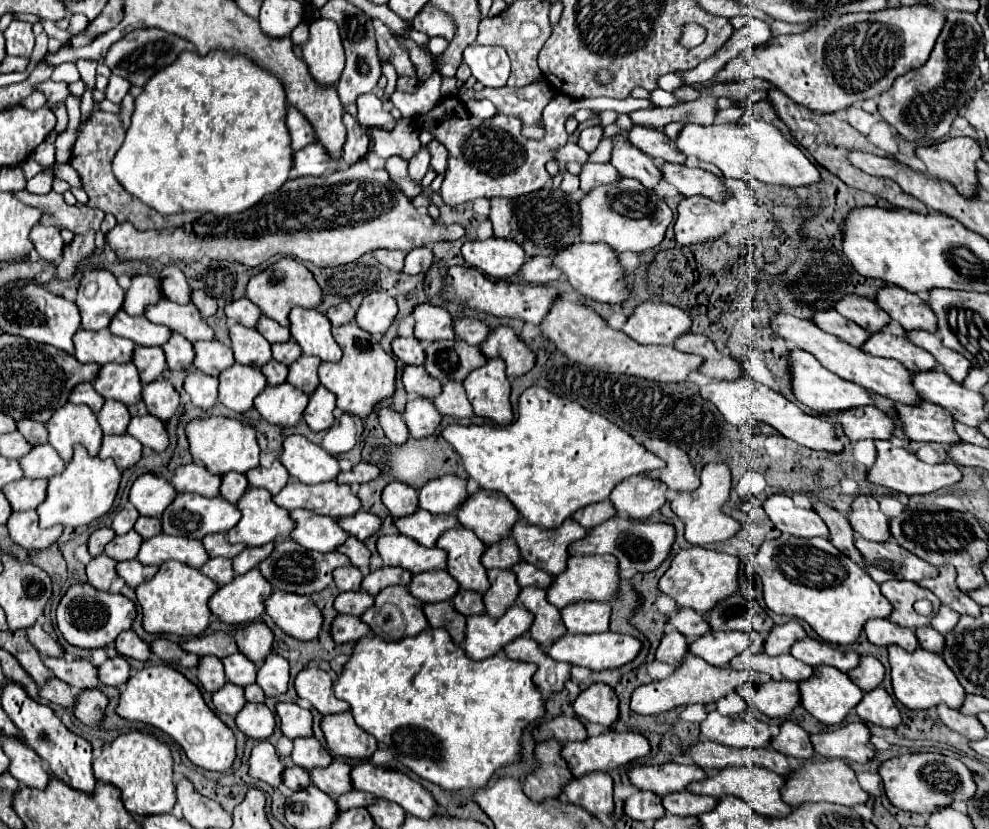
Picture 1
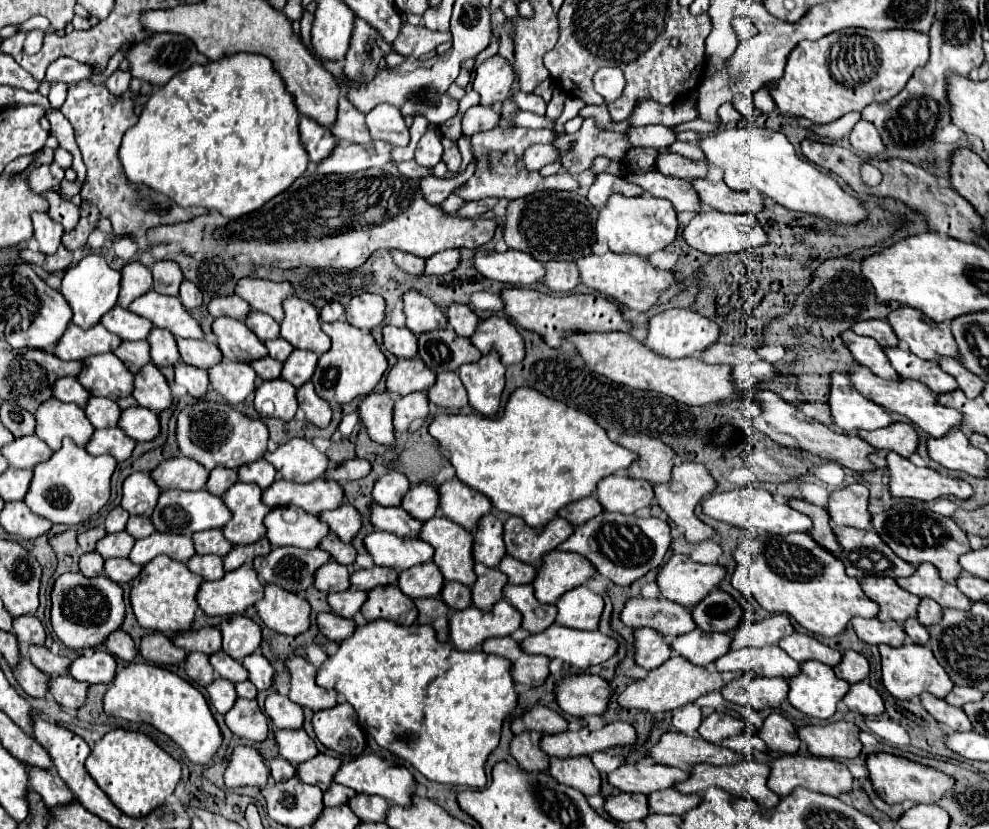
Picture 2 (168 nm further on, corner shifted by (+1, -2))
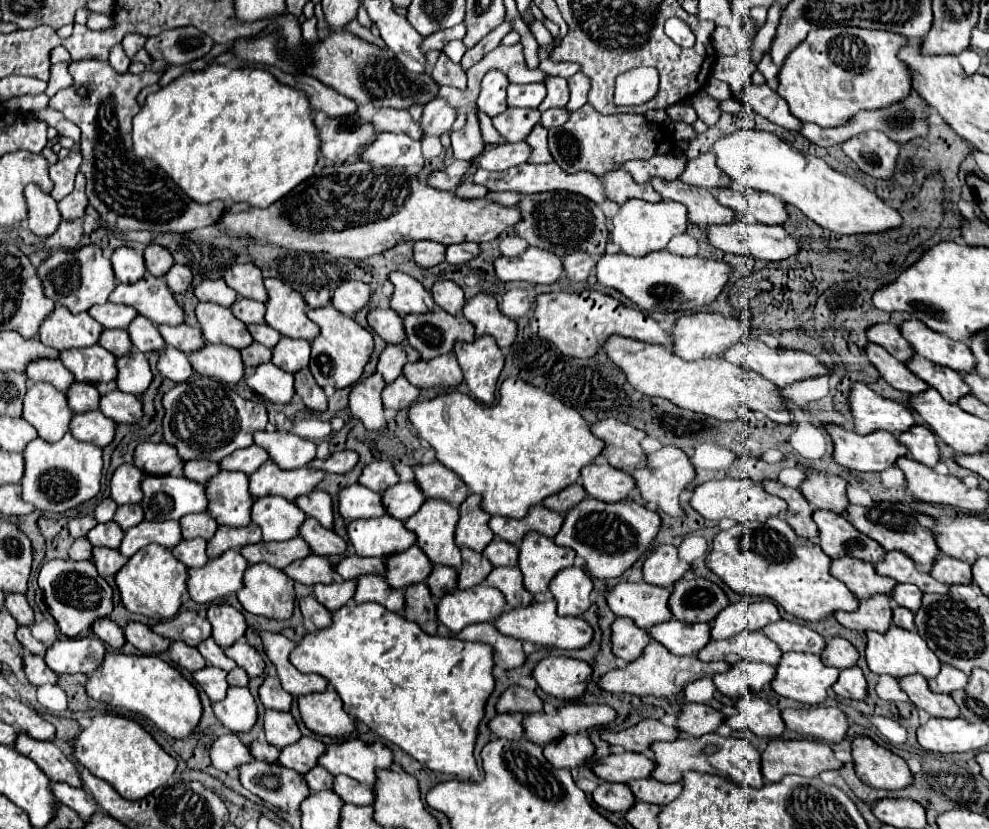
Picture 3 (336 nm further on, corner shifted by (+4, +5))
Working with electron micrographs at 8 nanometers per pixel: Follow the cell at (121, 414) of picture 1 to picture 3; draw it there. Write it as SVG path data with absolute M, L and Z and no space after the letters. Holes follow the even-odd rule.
M73 382L71 388L65 392L67 404L73 412L89 412L99 408L99 392L93 384L83 384L83 382Z

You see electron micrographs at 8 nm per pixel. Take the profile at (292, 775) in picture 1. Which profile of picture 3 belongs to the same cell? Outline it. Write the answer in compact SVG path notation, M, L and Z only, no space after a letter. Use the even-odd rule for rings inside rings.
M251 742L249 744L249 752L251 752L251 756L255 758L255 760L263 760L263 762L277 762L277 758L279 758L279 750L275 748L275 746L271 746L271 744L261 744L261 742Z

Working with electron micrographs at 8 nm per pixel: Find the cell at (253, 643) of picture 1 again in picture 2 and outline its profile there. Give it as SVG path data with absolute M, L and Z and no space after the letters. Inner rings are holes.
M246 615L224 619L220 623L220 631L222 631L222 649L236 661L242 661L246 655L254 653L262 641L260 625L248 619Z

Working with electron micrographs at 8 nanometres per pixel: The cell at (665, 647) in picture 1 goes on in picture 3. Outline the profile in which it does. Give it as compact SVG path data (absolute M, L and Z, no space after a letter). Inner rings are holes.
M615 618L611 624L611 650L625 662L633 662L649 644L649 640L649 634L637 628L631 618Z

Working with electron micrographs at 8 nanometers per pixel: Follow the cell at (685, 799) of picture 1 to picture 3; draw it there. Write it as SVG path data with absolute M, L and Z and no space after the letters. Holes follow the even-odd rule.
M645 778L645 780L631 780L627 782L629 790L635 794L637 800L641 802L649 802L649 804L657 804L657 806L665 806L671 800L675 800L683 786L681 784L663 784L663 782L655 782L653 778Z

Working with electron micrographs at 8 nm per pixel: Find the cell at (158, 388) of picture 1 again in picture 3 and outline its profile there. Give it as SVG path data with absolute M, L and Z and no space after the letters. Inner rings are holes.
M133 350L127 356L121 356L117 360L117 370L119 370L117 378L115 378L117 388L121 392L129 392L135 396L141 396L153 380L147 356L139 350Z

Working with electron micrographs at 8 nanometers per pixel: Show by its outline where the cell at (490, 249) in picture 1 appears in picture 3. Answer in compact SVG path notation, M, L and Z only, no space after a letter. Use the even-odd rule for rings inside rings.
M529 248L517 258L497 258L495 272L503 282L531 282L553 284L563 276L563 260L547 250Z

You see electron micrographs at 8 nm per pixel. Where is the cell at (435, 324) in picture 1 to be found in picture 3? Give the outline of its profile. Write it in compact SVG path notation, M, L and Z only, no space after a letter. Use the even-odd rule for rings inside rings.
M391 272L389 280L395 286L393 296L391 296L391 308L399 316L431 312L435 308L431 292L427 292L419 280L403 272Z

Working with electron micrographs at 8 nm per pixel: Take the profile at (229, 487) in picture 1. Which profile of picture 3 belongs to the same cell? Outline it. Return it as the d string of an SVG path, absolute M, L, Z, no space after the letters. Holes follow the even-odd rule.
M187 460L183 464L183 476L193 482L199 482L199 484L205 484L219 470L221 470L219 464L209 462L209 460Z

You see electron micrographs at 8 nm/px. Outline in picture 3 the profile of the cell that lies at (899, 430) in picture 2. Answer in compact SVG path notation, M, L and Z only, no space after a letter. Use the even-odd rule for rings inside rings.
M913 426L911 430L899 434L899 440L909 448L909 456L925 466L935 466L941 460L937 436L925 426Z

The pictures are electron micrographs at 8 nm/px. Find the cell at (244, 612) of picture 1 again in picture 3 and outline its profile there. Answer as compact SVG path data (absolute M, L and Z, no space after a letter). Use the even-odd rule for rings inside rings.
M233 548L223 556L209 558L201 568L189 568L189 596L199 604L223 600L227 594L233 594L243 586L245 568L247 562L239 554L239 550Z

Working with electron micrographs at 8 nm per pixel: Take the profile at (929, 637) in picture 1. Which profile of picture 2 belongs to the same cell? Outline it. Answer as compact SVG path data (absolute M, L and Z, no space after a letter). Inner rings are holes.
M908 619L904 623L904 631L908 633L908 637L912 639L912 643L918 645L926 645L930 641L930 633L926 627L922 627L922 623L918 623L918 619Z

